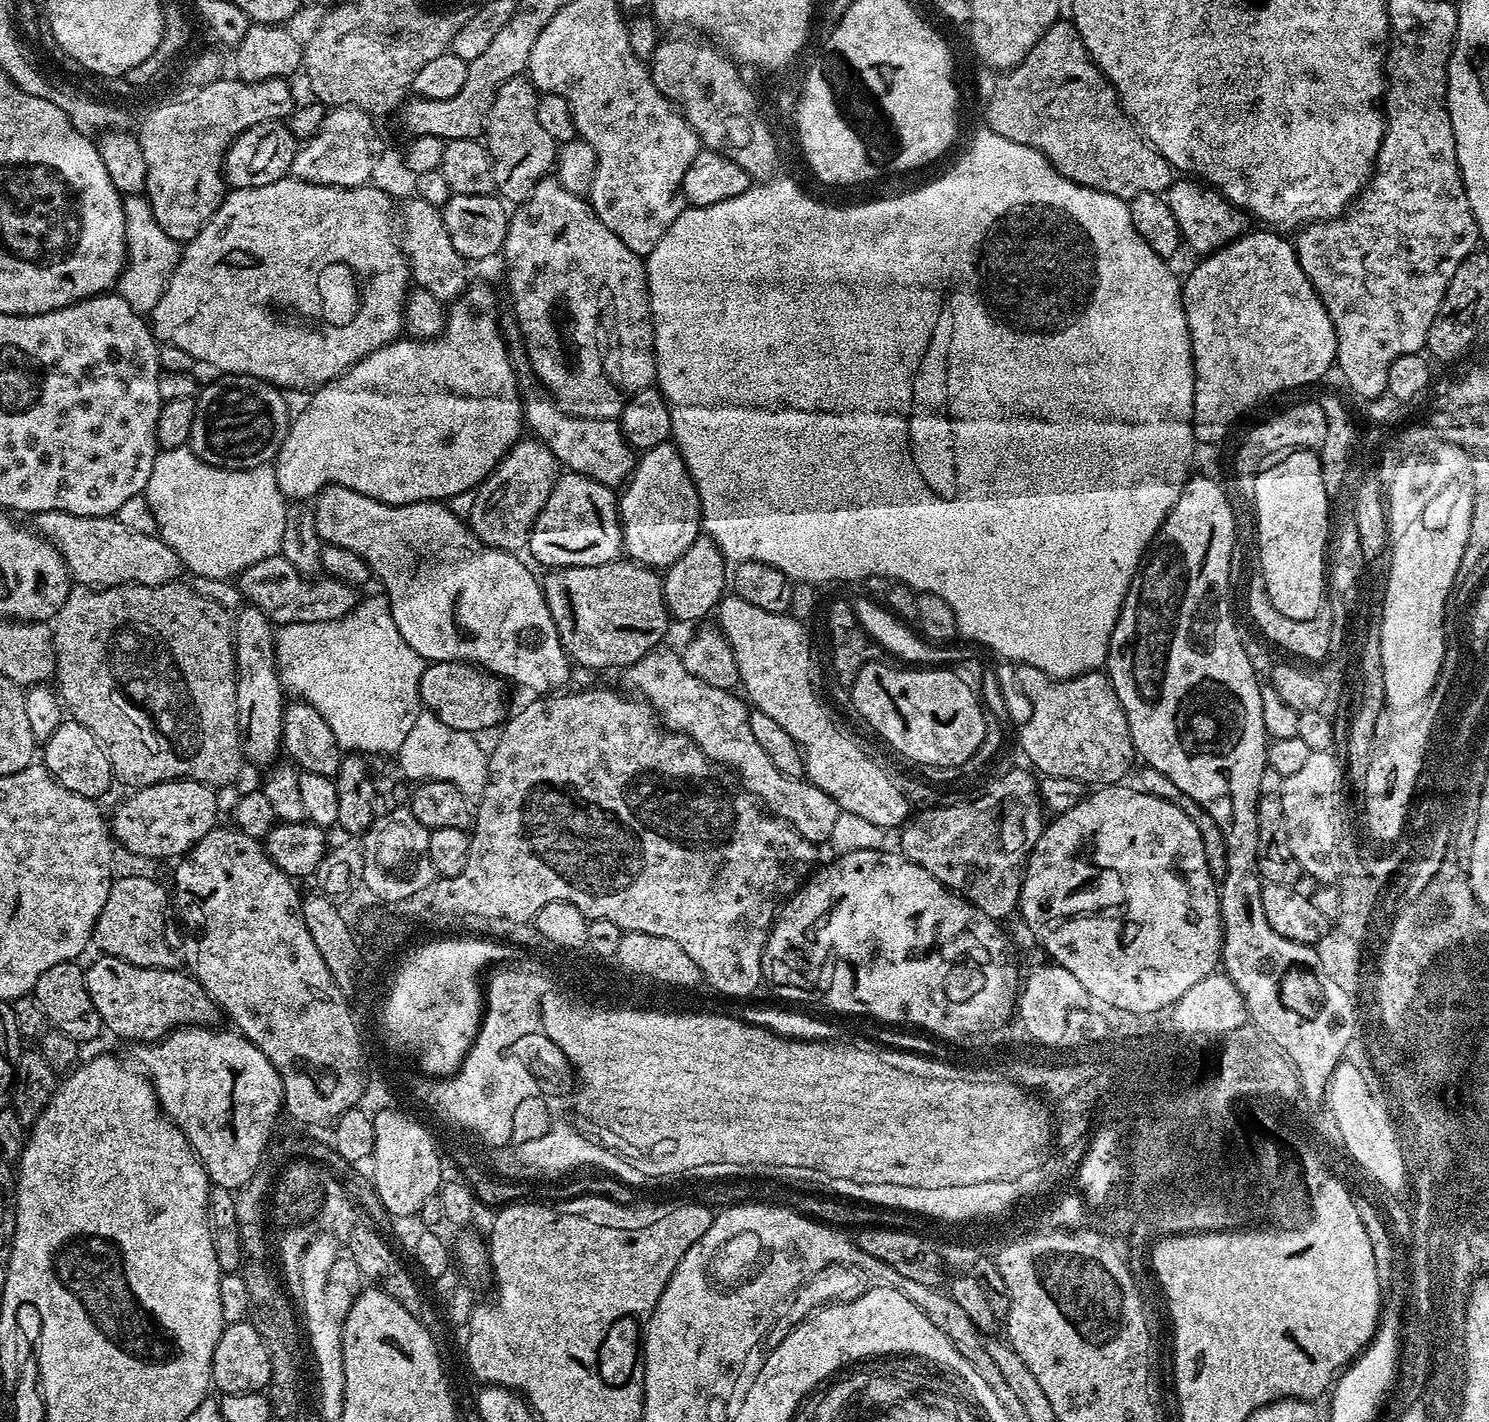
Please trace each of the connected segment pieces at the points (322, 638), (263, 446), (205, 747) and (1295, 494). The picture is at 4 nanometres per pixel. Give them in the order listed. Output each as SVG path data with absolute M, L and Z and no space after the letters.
M368 596L359 601L342 620L314 622L313 624L282 624L275 629L276 667L280 683L293 697L309 704L334 730L334 738L341 746L348 744L353 753L390 752L396 754L414 726L422 703L419 682L426 662L402 638L388 605L388 597Z
M224 374L219 377L213 384L208 384L199 389L196 399L196 413L194 414L192 435L190 439L190 447L195 456L199 456L201 460L212 463L215 468L229 468L230 470L250 470L251 468L263 468L271 465L276 460L278 450L282 446L282 442L288 439L288 425L290 423L290 412L288 416L288 404L284 401L285 393L277 388L275 384L267 384L264 380L259 380L253 376L237 376L235 374Z
M173 582L170 584L159 584L158 586L142 586L141 584L119 584L116 588L85 588L76 586L71 589L66 598L66 602L62 602L62 606L56 611L55 616L50 621L52 630L52 649L56 652L56 674L54 677L55 687L58 689L59 699L62 701L63 707L66 709L67 715L71 719L76 720L82 726L86 726L86 730L90 730L90 734L94 734L94 738L104 747L106 758L112 767L113 777L117 781L120 780L124 784L129 784L129 789L139 790L141 788L149 788L152 784L164 784L167 780L197 780L199 784L209 786L217 786L216 784L228 784L240 772L240 764L242 765L242 753L240 751L240 727L238 726L238 714L236 713L236 645L232 642L232 634L234 631L234 620L228 612L216 600L211 600L208 596L203 596L200 592L195 592L192 588L187 588L181 582Z
M1315 451L1311 452L1295 452L1286 458L1282 458L1282 462L1278 462L1274 466L1270 466L1270 470L1260 472L1251 481L1252 496L1256 499L1256 540L1260 543L1260 568L1259 575L1264 577L1264 585L1268 591L1270 602L1274 602L1274 606L1282 614L1286 614L1286 618L1294 618L1295 620L1309 620L1315 616L1321 615L1322 605L1326 600L1326 553L1329 549L1330 541L1330 523L1328 524L1328 510L1330 503L1326 494L1326 488L1323 486L1322 470L1320 469L1320 457Z

